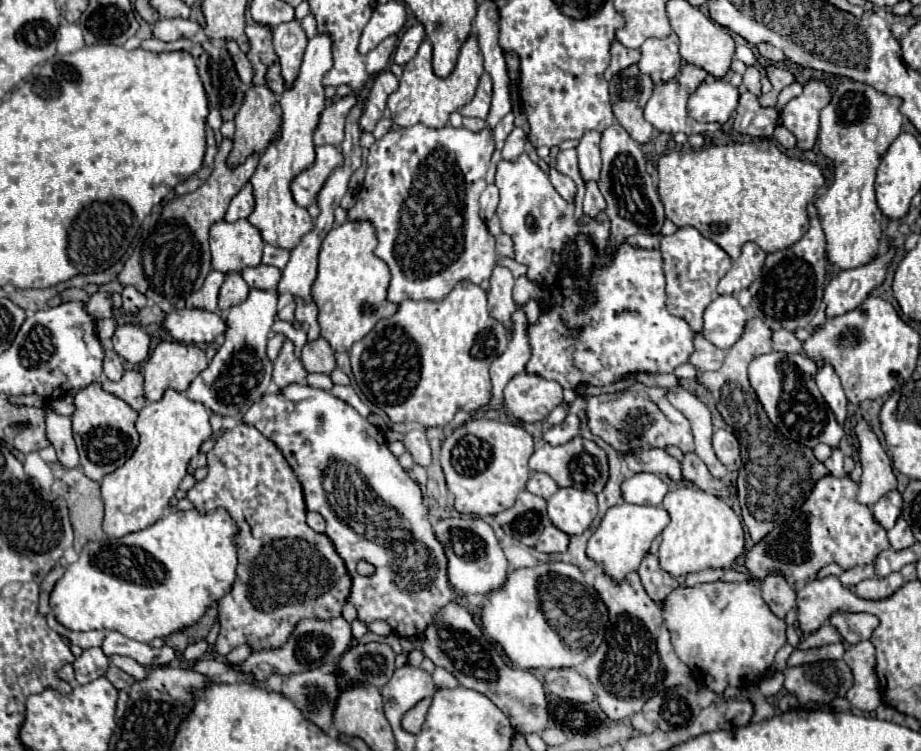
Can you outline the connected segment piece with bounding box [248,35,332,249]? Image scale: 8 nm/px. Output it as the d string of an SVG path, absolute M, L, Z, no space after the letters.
M316 35L308 41L308 47L304 51L302 67L298 73L298 79L294 81L292 89L286 89L282 93L280 105L282 105L282 125L280 125L280 137L270 143L270 147L260 155L260 163L250 179L254 189L254 211L250 213L248 221L254 223L260 231L266 243L294 249L298 239L306 235L312 229L312 219L306 209L298 207L290 195L290 179L298 175L298 171L304 171L314 163L314 143L312 133L314 127L318 127L318 115L326 107L322 77L332 67L332 47L330 39L326 35Z

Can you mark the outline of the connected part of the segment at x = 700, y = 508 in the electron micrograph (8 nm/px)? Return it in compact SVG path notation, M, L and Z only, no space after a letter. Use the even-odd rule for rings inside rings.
M686 485L670 491L664 497L662 507L668 511L670 523L662 531L658 559L660 567L672 577L704 569L724 569L744 553L744 531L740 519L730 509L730 505L716 495Z

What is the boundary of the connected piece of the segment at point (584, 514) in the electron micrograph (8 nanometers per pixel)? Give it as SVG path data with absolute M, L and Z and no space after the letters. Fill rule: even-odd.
M568 487L568 489L558 489L558 493L548 499L548 519L568 535L584 533L590 527L590 523L594 521L596 513L598 513L596 495L590 491L578 491L574 487Z

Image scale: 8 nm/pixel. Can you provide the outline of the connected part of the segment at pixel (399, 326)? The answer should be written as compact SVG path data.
M462 281L444 301L402 301L398 313L378 325L350 351L360 391L394 423L448 425L458 409L474 411L490 399L490 363L508 345L508 331L488 315L486 291Z

